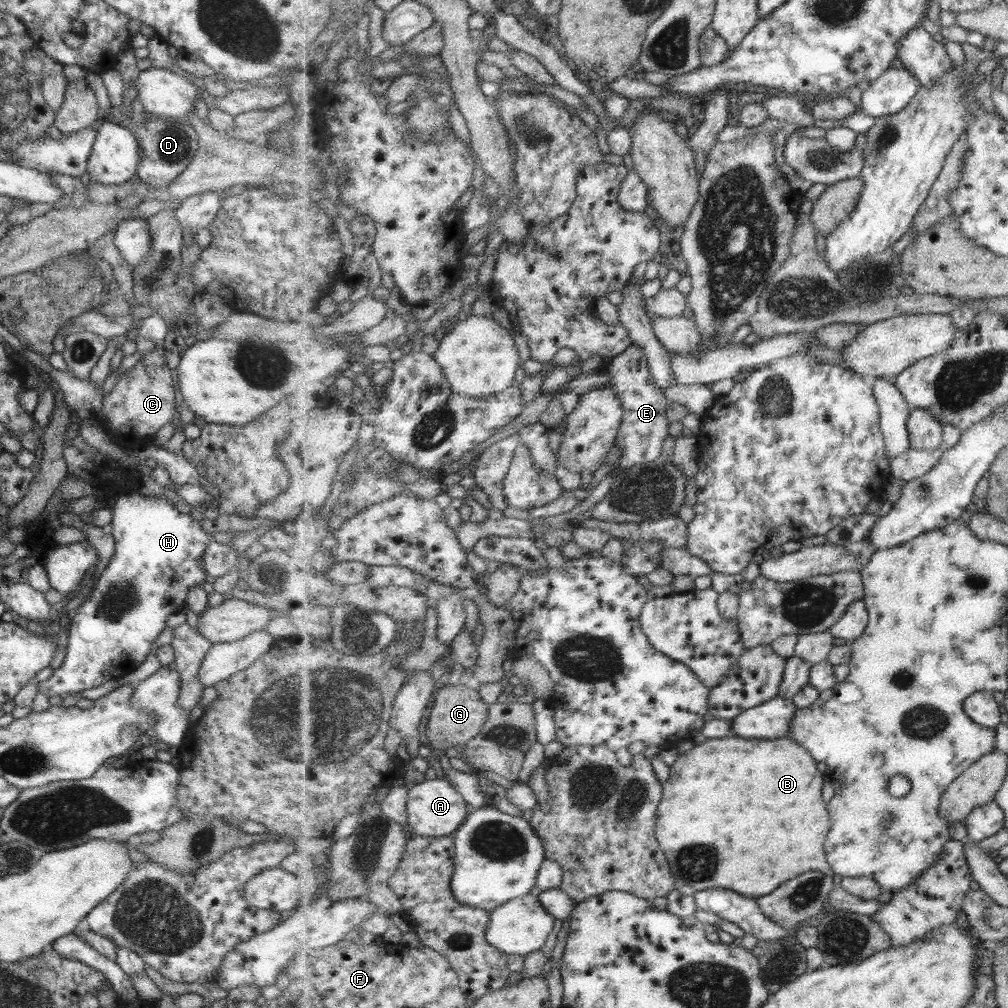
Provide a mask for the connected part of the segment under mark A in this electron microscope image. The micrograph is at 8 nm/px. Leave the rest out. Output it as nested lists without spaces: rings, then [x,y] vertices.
[[[427,776],[420,783],[409,785],[408,789],[408,824],[411,834],[423,837],[443,837],[453,835],[466,822],[467,808],[463,796],[455,790],[455,786],[447,779]]]

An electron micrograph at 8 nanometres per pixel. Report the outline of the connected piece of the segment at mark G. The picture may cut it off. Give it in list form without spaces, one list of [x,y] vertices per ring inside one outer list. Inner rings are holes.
[[[474,683],[464,686],[448,684],[439,690],[433,700],[434,704],[426,724],[426,736],[429,740],[428,745],[437,750],[453,748],[457,744],[467,744],[482,731],[490,716],[490,705],[483,700]]]

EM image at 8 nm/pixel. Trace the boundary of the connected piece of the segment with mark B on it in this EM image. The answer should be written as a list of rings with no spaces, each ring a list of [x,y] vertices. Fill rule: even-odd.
[[[733,734],[731,737],[704,738],[703,742],[697,743],[689,752],[680,753],[674,764],[669,768],[668,781],[663,785],[664,791],[662,803],[658,806],[658,820],[656,823],[656,836],[667,860],[670,861],[670,869],[679,885],[688,884],[696,892],[713,888],[723,888],[739,892],[752,899],[778,891],[784,883],[803,875],[805,872],[820,871],[825,875],[833,876],[835,873],[827,860],[826,840],[832,827],[831,816],[827,810],[827,804],[821,800],[821,790],[825,786],[826,772],[821,772],[817,766],[817,760],[798,741],[790,736],[778,739],[758,739]]]

